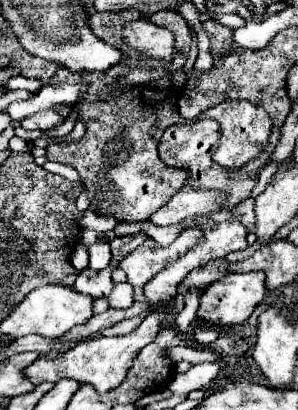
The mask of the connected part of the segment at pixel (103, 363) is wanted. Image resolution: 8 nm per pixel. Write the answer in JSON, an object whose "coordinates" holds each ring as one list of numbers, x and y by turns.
{"coordinates":[[159,310,159,314,149,314,149,316,141,322,141,326,139,326,137,330,133,330,131,334,127,334,127,336,97,338,95,342,79,342,79,346,67,350,65,354,61,354,59,358,53,358,53,360,37,358,31,366,27,366,27,368,23,370,23,376,25,376,31,384,35,384,35,386,39,386,39,384,43,384,43,382,57,384,59,380,69,378,69,380,75,380,75,382,79,382,79,384,93,384,99,394,105,394,105,392,117,388,117,386,123,382,127,370,131,368,133,358,139,354,139,350,141,350,143,346,147,346,147,344,157,336,159,326,161,326,165,314,167,314,167,310]]}

